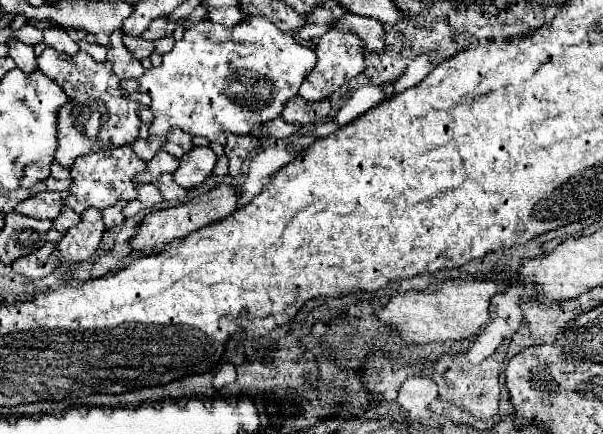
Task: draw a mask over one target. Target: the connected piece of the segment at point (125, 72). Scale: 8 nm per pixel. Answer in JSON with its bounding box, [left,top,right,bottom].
[109,32,145,80]

